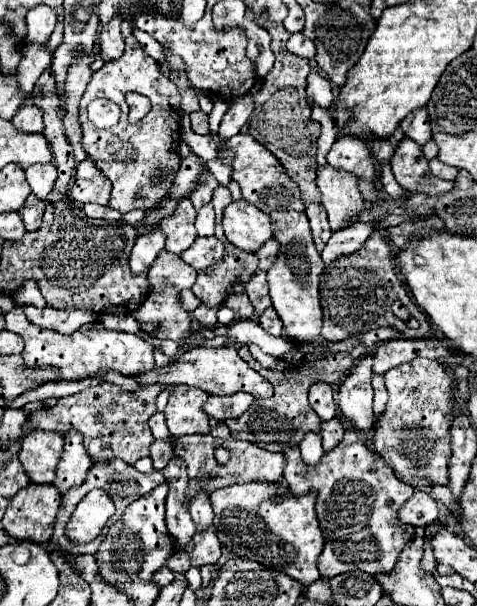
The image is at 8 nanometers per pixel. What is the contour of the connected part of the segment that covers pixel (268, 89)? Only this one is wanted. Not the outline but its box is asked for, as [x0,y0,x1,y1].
[240,17,320,203]

